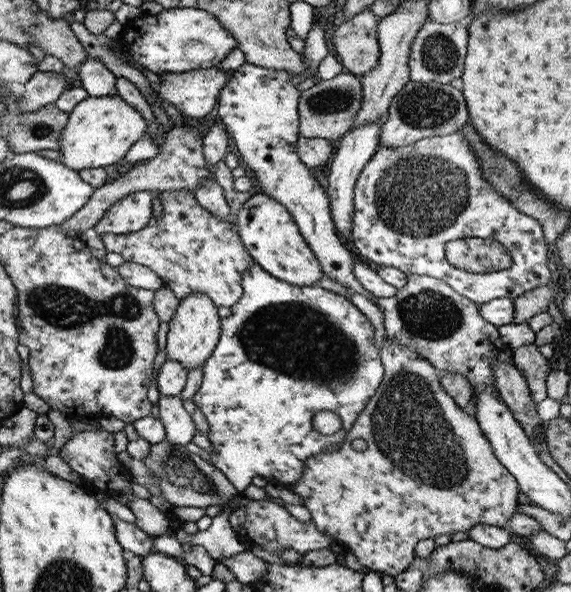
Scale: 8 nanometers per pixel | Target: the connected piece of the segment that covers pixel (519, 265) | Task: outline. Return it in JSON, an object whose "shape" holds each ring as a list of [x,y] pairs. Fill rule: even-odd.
{"shape":[[[457,132],[446,136],[423,138],[415,141],[413,144],[401,146],[401,148],[385,148],[385,146],[378,148],[371,160],[363,167],[363,170],[361,170],[356,180],[353,194],[353,209],[355,209],[355,212],[353,212],[351,216],[351,238],[353,238],[355,244],[357,256],[362,260],[365,260],[370,264],[380,264],[383,267],[393,267],[408,275],[419,274],[441,279],[453,290],[461,294],[461,296],[468,298],[475,304],[481,305],[481,303],[487,303],[490,300],[503,297],[509,297],[514,300],[523,293],[530,291],[533,288],[543,286],[551,280],[551,272],[547,265],[547,241],[545,240],[541,223],[538,220],[535,220],[535,218],[523,214],[519,209],[513,208],[513,204],[511,204],[507,198],[503,198],[503,196],[500,196],[499,192],[493,190],[493,186],[483,178],[481,164],[479,164],[479,160],[477,160],[475,152],[473,152],[471,146],[469,146],[469,140],[465,140],[465,138],[460,136]],[[460,237],[497,239],[497,241],[509,251],[509,254],[513,259],[513,264],[511,264],[509,269],[500,271],[499,273],[475,274],[468,273],[467,271],[455,270],[445,258],[444,245],[446,245],[448,241],[459,240]]]}

